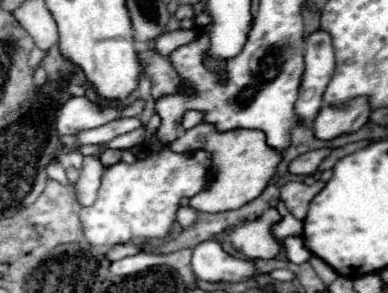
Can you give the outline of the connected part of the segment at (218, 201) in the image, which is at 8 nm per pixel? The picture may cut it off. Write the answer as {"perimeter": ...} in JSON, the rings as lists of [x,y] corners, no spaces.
{"perimeter":[[[199,123],[197,127],[185,131],[181,137],[169,143],[167,149],[175,153],[193,153],[203,149],[211,155],[215,179],[211,179],[201,193],[189,199],[189,207],[201,213],[223,213],[223,211],[239,209],[245,203],[253,201],[263,193],[269,179],[275,175],[277,163],[281,161],[281,155],[267,147],[263,131],[233,129],[227,133],[219,133],[213,129],[213,125],[207,123]]]}

